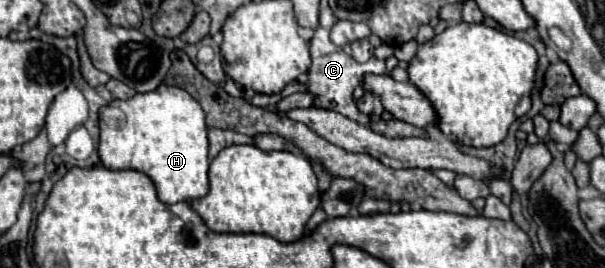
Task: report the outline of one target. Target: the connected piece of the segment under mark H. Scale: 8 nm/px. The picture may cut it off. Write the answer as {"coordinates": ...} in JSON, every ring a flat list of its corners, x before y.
{"coordinates":[[160,85,154,91,148,93,136,93,132,99,114,99,108,105,115,107,125,115,125,125,121,127,111,127,100,119,99,111,99,143,97,146,98,155,102,165,106,169,136,169,146,173,158,191,158,197,162,203,180,203,180,201,190,201,204,197,210,191,210,181,208,181,208,127,206,127,206,115,200,107,200,103,180,87,168,87]]}

